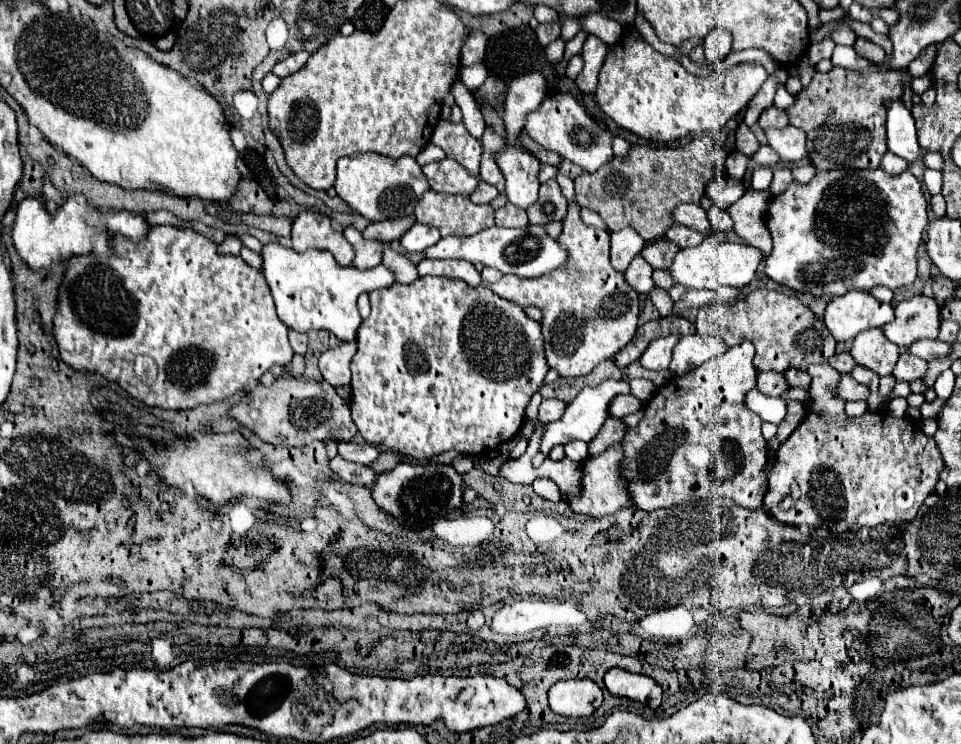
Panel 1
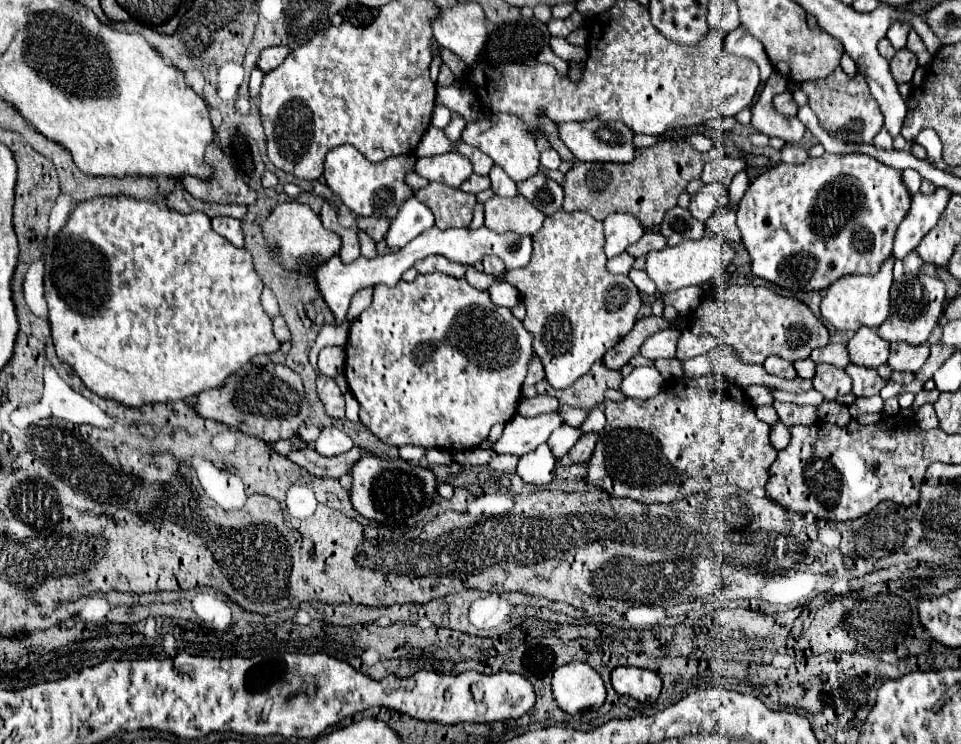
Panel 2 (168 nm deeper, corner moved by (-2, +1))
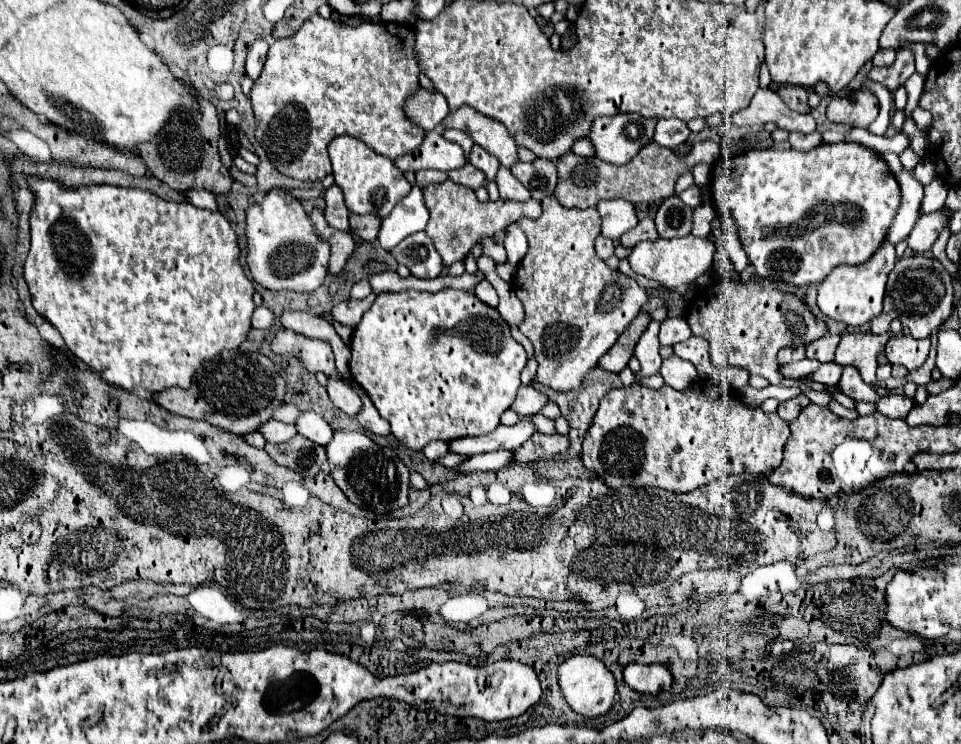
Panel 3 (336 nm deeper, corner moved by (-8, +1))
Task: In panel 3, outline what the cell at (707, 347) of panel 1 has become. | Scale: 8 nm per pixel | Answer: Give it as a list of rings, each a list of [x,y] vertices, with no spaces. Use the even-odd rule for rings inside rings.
[[[691,336],[689,340],[679,342],[679,344],[675,346],[675,354],[677,354],[679,358],[689,360],[689,362],[697,368],[697,372],[699,372],[699,376],[701,376],[703,380],[713,380],[713,378],[717,378],[717,368],[715,368],[715,364],[713,364],[711,358],[709,358],[709,342],[707,342],[705,338],[695,338],[695,336]]]

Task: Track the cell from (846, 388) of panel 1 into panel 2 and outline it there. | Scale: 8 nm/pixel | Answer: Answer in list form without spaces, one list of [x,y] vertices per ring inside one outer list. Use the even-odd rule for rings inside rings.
[[[819,364],[813,378],[813,386],[817,392],[823,394],[825,404],[833,404],[837,402],[837,398],[851,394],[853,382],[843,368],[835,368],[831,364]]]

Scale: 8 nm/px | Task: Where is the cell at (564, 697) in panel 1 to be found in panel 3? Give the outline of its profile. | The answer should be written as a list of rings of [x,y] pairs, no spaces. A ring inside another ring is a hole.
[[[571,656],[567,658],[561,666],[559,666],[559,686],[561,692],[567,700],[567,704],[583,716],[595,718],[605,714],[613,702],[615,702],[615,694],[617,694],[617,686],[615,686],[615,678],[611,674],[611,670],[595,656]]]

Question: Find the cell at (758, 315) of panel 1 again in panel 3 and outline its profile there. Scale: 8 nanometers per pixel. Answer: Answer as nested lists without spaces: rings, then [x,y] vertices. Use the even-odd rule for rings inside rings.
[[[723,280],[717,286],[715,296],[701,294],[687,322],[693,336],[705,340],[711,338],[711,360],[721,368],[721,358],[729,366],[749,368],[753,374],[759,374],[769,380],[769,368],[775,368],[775,356],[783,346],[789,344],[809,344],[821,338],[827,332],[827,324],[813,316],[805,302],[795,294],[781,292],[771,286],[761,286],[757,282],[733,282]]]

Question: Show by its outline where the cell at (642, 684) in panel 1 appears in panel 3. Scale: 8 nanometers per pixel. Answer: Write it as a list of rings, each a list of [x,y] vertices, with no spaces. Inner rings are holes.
[[[627,664],[623,676],[633,690],[647,694],[669,690],[673,682],[673,676],[665,664]]]

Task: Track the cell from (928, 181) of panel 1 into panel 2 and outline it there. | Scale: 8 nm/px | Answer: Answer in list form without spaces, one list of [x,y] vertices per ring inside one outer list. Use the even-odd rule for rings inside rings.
[[[903,170],[903,180],[905,180],[905,184],[907,184],[911,194],[919,194],[921,192],[923,176],[917,170]]]

